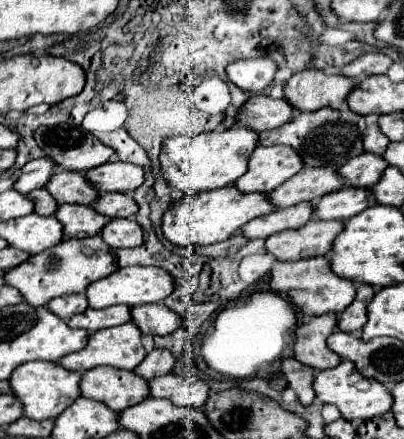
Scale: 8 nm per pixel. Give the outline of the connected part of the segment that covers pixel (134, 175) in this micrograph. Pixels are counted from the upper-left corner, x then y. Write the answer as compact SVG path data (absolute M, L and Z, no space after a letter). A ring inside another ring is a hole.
M106 162L84 172L84 178L98 192L132 192L144 182L140 166L128 162Z

